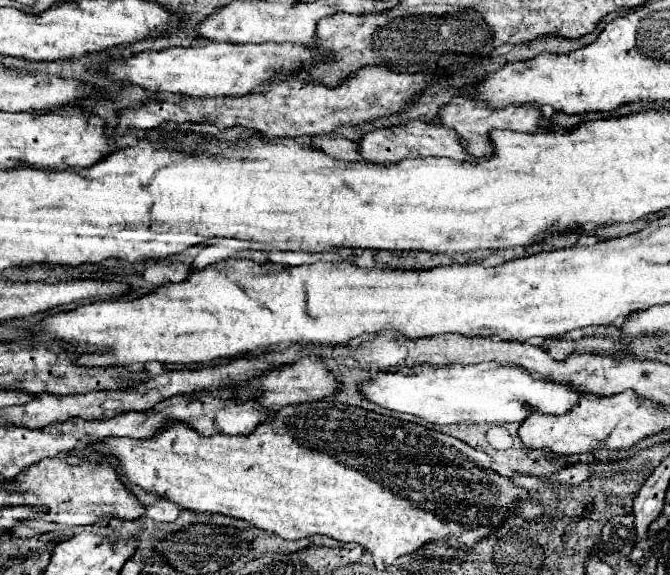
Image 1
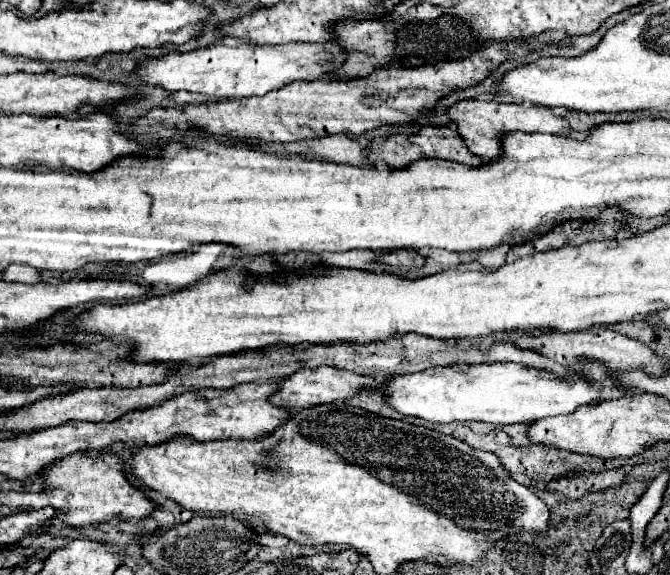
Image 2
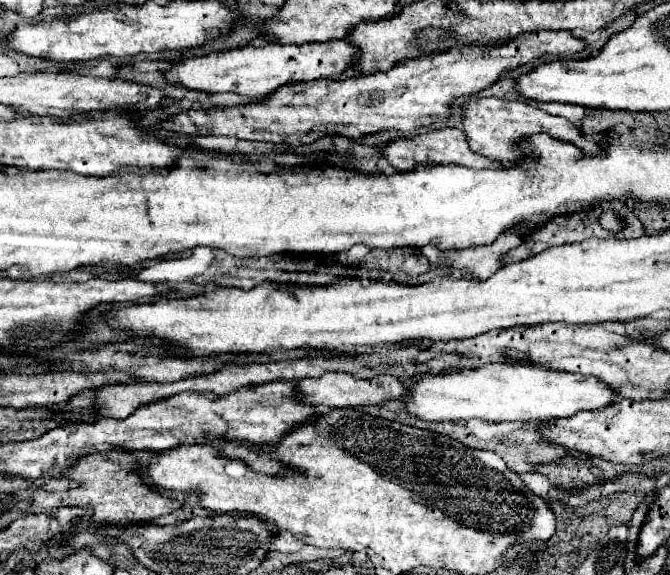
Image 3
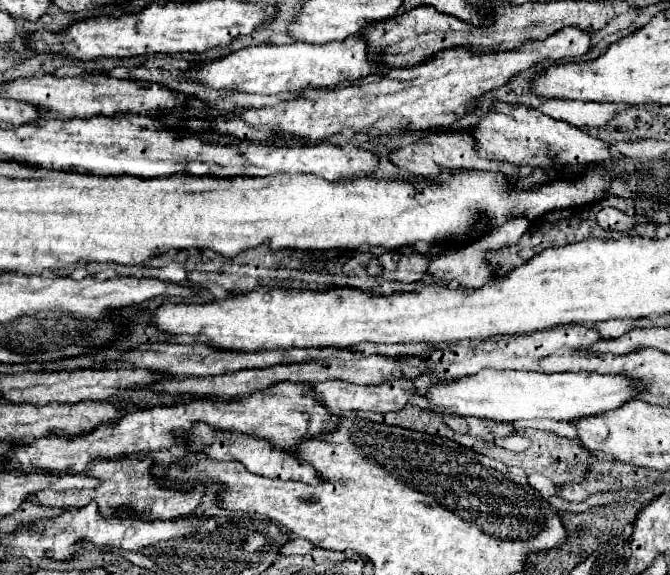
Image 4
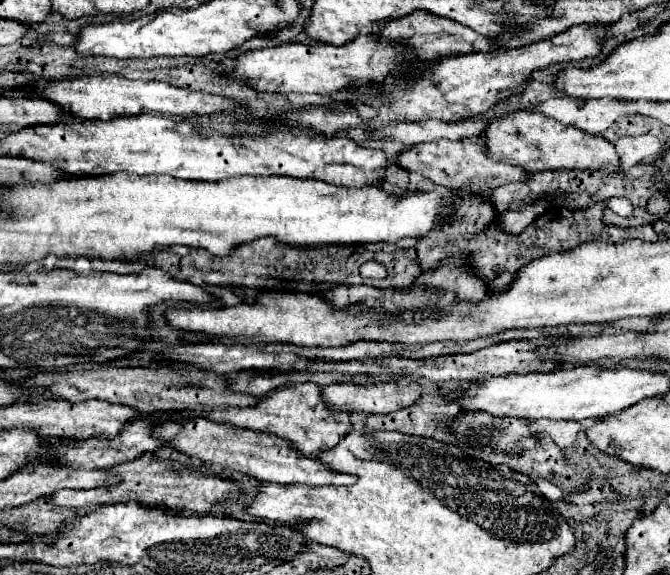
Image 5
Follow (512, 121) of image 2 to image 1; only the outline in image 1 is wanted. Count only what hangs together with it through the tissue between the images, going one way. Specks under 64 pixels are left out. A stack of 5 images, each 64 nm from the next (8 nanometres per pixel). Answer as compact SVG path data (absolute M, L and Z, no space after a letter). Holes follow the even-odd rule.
M458 100L440 108L440 120L444 126L450 126L458 132L460 136L460 142L464 144L466 152L470 156L476 156L476 158L486 158L492 154L492 140L490 140L490 132L494 128L502 128L502 130L516 130L516 132L534 132L538 128L544 128L548 126L548 118L542 116L540 110L536 108L530 108L530 106L504 106L504 108L492 108L488 104L478 104L474 100Z

